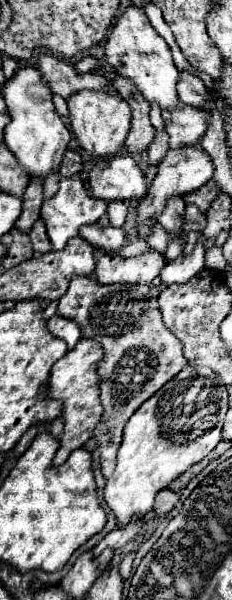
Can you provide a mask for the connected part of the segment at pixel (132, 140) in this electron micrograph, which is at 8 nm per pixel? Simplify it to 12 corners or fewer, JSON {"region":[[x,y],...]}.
{"region":[[142,95],[126,97],[132,125],[126,137],[130,153],[142,153],[156,137],[150,105]]}

